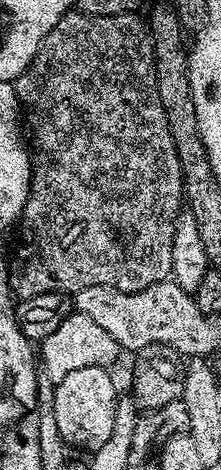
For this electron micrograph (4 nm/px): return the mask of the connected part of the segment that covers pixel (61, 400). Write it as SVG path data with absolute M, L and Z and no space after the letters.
M103 365L94 367L78 367L78 371L70 371L66 379L55 382L54 414L62 439L73 450L88 449L95 451L110 439L110 431L114 431L114 411L118 400L116 381L108 374Z

